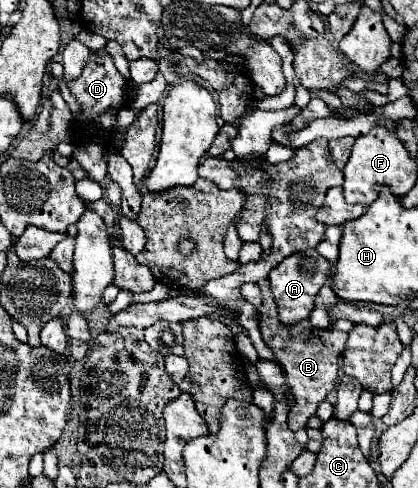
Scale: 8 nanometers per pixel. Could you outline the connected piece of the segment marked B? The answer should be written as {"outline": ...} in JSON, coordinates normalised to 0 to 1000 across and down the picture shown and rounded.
{"outline":[[[634,590],[624,594],[624,615],[629,627],[615,635],[615,656],[620,656],[620,680],[629,689],[629,701],[653,717],[663,738],[672,742],[687,787],[696,791],[696,803],[706,811],[706,832],[696,836],[687,852],[687,873],[711,885],[730,877],[734,861],[758,844],[763,824],[782,816],[782,807],[797,799],[806,775],[811,775],[811,738],[825,717],[830,684],[797,676],[797,672],[754,672],[744,668],[739,656],[725,656],[706,668],[677,668],[658,652],[658,619],[648,619],[648,594]]]}

